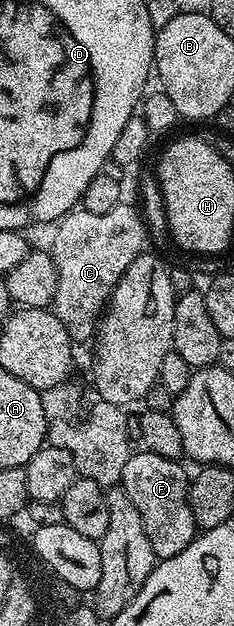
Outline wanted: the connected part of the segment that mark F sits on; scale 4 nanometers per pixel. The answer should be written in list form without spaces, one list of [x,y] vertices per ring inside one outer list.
[[[149,449],[136,450],[125,461],[121,485],[129,493],[129,501],[137,508],[141,516],[141,525],[145,525],[145,537],[153,545],[156,560],[177,557],[185,545],[189,545],[197,534],[193,513],[189,505],[189,471],[182,462],[166,459]]]

